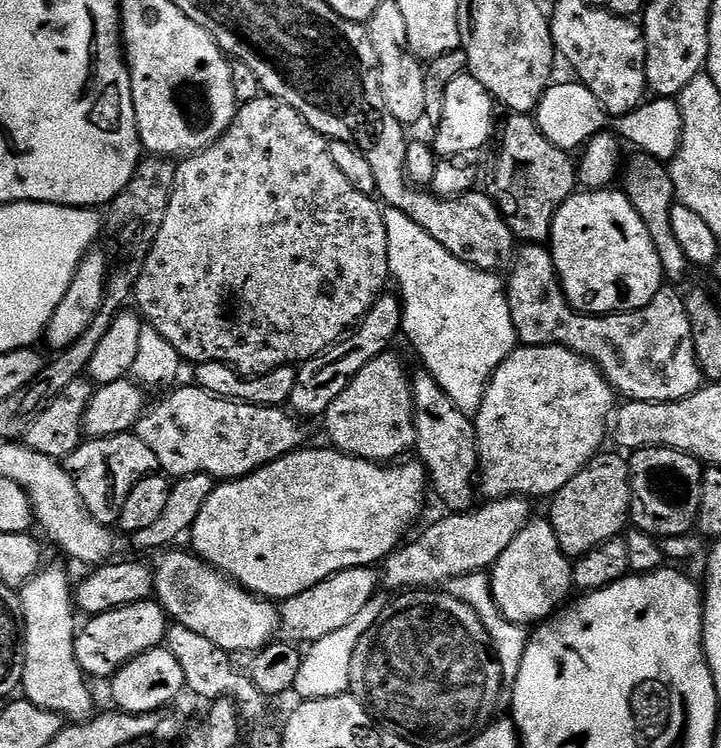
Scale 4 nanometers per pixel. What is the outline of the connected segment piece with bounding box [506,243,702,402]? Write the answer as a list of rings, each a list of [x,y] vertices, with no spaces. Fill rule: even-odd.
[[[521,243],[506,276],[510,318],[514,322],[516,339],[521,345],[537,348],[556,344],[559,348],[577,352],[600,369],[600,373],[619,395],[621,392],[628,400],[642,402],[678,402],[702,387],[701,370],[698,358],[695,357],[694,338],[691,336],[690,320],[684,305],[685,297],[668,287],[672,286],[661,287],[659,294],[645,308],[633,312],[610,312],[606,316],[590,316],[587,312],[577,312],[568,303],[564,287],[560,284],[560,275],[554,266],[551,247],[542,244]]]

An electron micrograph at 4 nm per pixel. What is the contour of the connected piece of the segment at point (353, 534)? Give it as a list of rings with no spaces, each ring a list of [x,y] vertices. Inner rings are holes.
[[[304,446],[297,451],[287,452],[282,458],[270,461],[266,467],[259,468],[256,472],[251,472],[240,480],[217,483],[214,494],[210,494],[210,498],[206,498],[206,506],[202,506],[198,518],[192,523],[190,533],[190,539],[192,539],[191,551],[210,567],[224,573],[246,591],[271,602],[283,602],[294,598],[298,594],[310,590],[310,586],[318,586],[318,582],[322,582],[342,570],[371,568],[387,560],[388,555],[401,547],[402,541],[409,535],[407,532],[411,530],[412,523],[419,518],[420,511],[424,508],[424,491],[427,493],[430,488],[428,474],[424,471],[424,465],[419,462],[413,462],[413,464],[392,462],[387,464],[374,460],[363,460],[357,456],[348,456],[344,452],[337,452],[331,446],[323,446],[324,448],[308,447]]]

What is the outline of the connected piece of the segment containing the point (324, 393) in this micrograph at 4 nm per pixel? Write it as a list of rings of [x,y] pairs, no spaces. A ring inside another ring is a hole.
[[[380,295],[355,331],[345,335],[340,343],[332,345],[331,348],[315,356],[312,360],[303,361],[299,365],[294,382],[294,394],[290,401],[293,413],[299,414],[301,417],[323,417],[330,402],[334,402],[334,398],[338,398],[338,394],[342,394],[342,390],[346,390],[346,386],[350,386],[354,374],[358,374],[358,370],[362,370],[362,366],[366,366],[366,362],[389,351],[391,344],[388,343],[398,336],[404,322],[404,305],[400,303],[399,295],[388,295]]]

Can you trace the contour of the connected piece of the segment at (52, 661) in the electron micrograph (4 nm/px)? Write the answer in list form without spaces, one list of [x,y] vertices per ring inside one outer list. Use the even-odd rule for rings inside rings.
[[[41,567],[34,578],[26,581],[19,589],[20,619],[24,626],[22,647],[24,650],[24,665],[20,688],[23,699],[34,702],[34,706],[42,706],[42,710],[50,710],[54,714],[63,716],[68,722],[83,722],[93,715],[92,692],[88,689],[89,681],[84,671],[78,666],[78,658],[74,654],[78,620],[77,609],[74,607],[74,588],[68,585],[68,576],[60,568]]]

